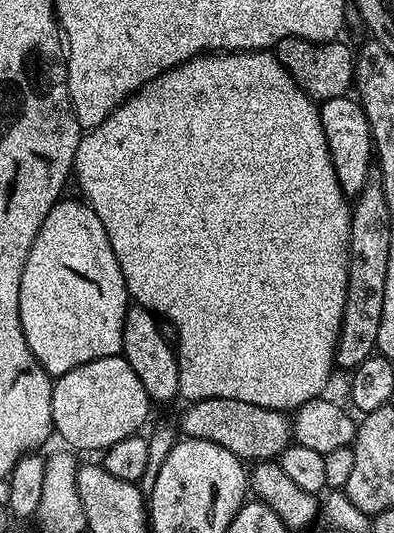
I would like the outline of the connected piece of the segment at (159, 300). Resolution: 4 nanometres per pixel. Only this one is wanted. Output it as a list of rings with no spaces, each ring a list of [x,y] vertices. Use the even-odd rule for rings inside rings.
[[[207,52],[196,58],[189,58],[174,66],[159,78],[153,78],[147,86],[142,87],[138,93],[127,98],[106,117],[99,126],[83,133],[78,139],[76,156],[74,157],[73,177],[78,177],[78,186],[82,189],[81,197],[96,212],[100,224],[108,232],[108,240],[112,244],[112,252],[116,252],[116,260],[122,269],[126,281],[126,293],[137,305],[145,310],[153,310],[155,315],[167,318],[178,329],[178,342],[176,338],[176,353],[178,356],[178,371],[180,372],[179,395],[190,402],[199,402],[205,398],[227,398],[228,400],[244,400],[244,404],[256,404],[260,408],[272,408],[283,412],[293,412],[304,403],[321,395],[325,381],[328,380],[335,369],[335,350],[337,348],[338,334],[341,332],[342,313],[345,308],[346,286],[349,284],[348,252],[350,251],[350,211],[351,203],[348,195],[342,191],[336,176],[336,168],[330,159],[328,144],[322,127],[322,116],[314,99],[292,80],[292,76],[280,63],[277,57],[270,52]]]

